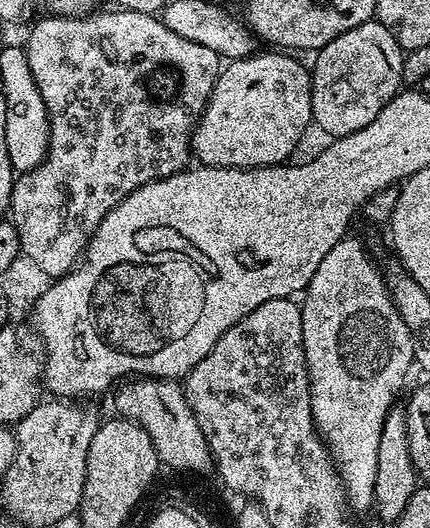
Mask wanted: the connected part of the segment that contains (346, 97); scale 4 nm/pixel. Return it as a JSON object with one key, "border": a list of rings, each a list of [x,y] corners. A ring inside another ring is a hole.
{"border":[[[378,20],[357,24],[349,32],[341,32],[337,40],[329,40],[314,55],[311,72],[311,117],[332,139],[344,138],[373,120],[400,93],[404,85],[405,52],[397,40]]]}

